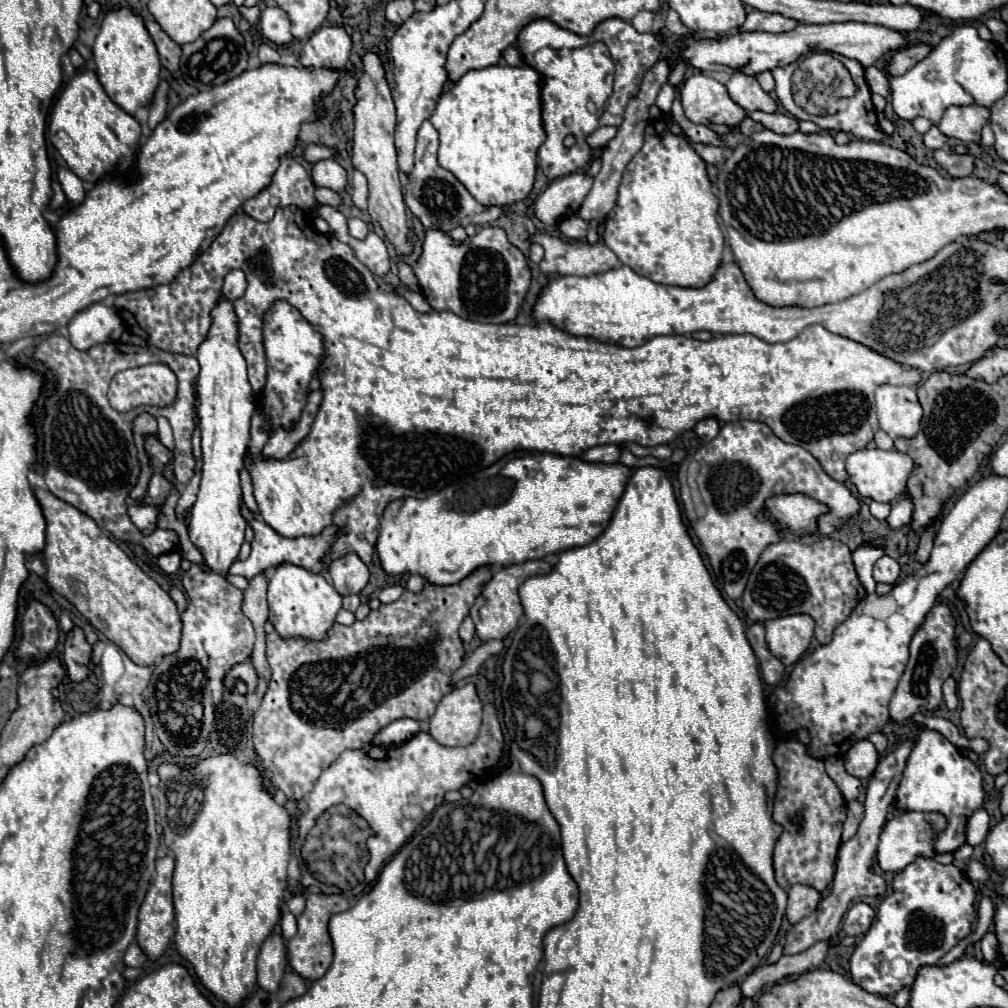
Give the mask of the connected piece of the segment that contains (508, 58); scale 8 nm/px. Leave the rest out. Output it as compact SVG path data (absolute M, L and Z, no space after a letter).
M511 46L503 52L503 59L511 66L524 66L524 61L519 55L519 49Z

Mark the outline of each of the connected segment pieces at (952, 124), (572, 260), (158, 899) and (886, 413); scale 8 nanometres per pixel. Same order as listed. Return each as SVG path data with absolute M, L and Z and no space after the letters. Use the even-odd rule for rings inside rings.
M979 105L949 107L939 121L943 135L959 139L963 143L981 145L981 127L989 121L989 109Z
M535 235L535 243L545 249L545 257L539 263L543 273L559 273L559 275L595 275L601 271L609 271L619 265L617 257L605 243L565 243L559 237L551 235Z
M171 855L157 859L157 873L155 879L145 895L145 901L139 909L139 925L137 925L137 943L147 953L149 959L159 959L163 951L167 949L169 939L175 933L175 911L173 911L173 899L171 899L171 877L175 869L175 859Z
M881 385L875 391L875 401L879 425L889 437L897 439L917 435L923 409L917 401L915 387Z

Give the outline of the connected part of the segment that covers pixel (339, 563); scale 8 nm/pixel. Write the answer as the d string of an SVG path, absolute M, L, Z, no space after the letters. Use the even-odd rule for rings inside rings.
M349 553L329 565L329 577L335 583L337 593L341 597L347 597L357 595L365 589L369 583L369 569L355 553Z

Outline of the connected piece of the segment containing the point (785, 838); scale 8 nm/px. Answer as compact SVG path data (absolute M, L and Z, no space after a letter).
M789 739L785 745L779 743L773 751L773 761L779 769L773 819L783 827L773 853L777 883L783 889L803 883L823 893L835 875L835 861L845 823L845 799L835 781L827 775L823 761L811 757L805 745L797 739Z

